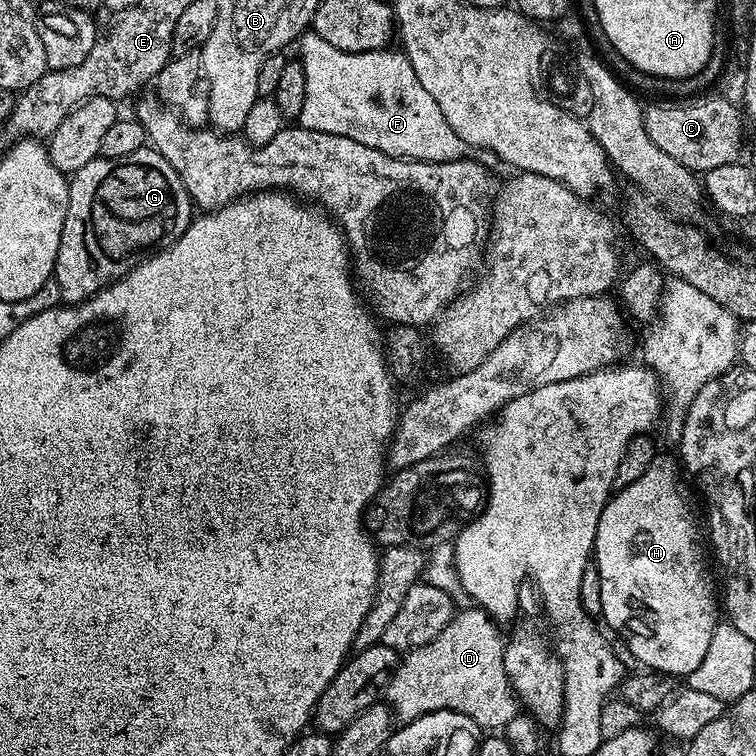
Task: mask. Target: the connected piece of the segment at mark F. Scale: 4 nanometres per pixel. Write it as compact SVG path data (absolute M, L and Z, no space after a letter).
M315 34L305 35L303 40L306 102L302 102L299 127L354 138L354 142L362 142L370 150L382 150L382 154L390 154L397 160L476 159L493 174L509 171L508 163L498 158L498 154L485 148L478 151L450 130L450 122L446 122L438 102L418 82L418 74L414 74L414 66L410 66L403 51L343 52Z

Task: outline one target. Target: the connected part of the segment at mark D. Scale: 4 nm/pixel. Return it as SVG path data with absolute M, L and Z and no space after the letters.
M461 608L438 638L403 653L382 693L393 717L407 722L431 712L457 712L466 714L481 730L503 730L522 705L506 678L506 640L496 628L497 621L483 608Z

